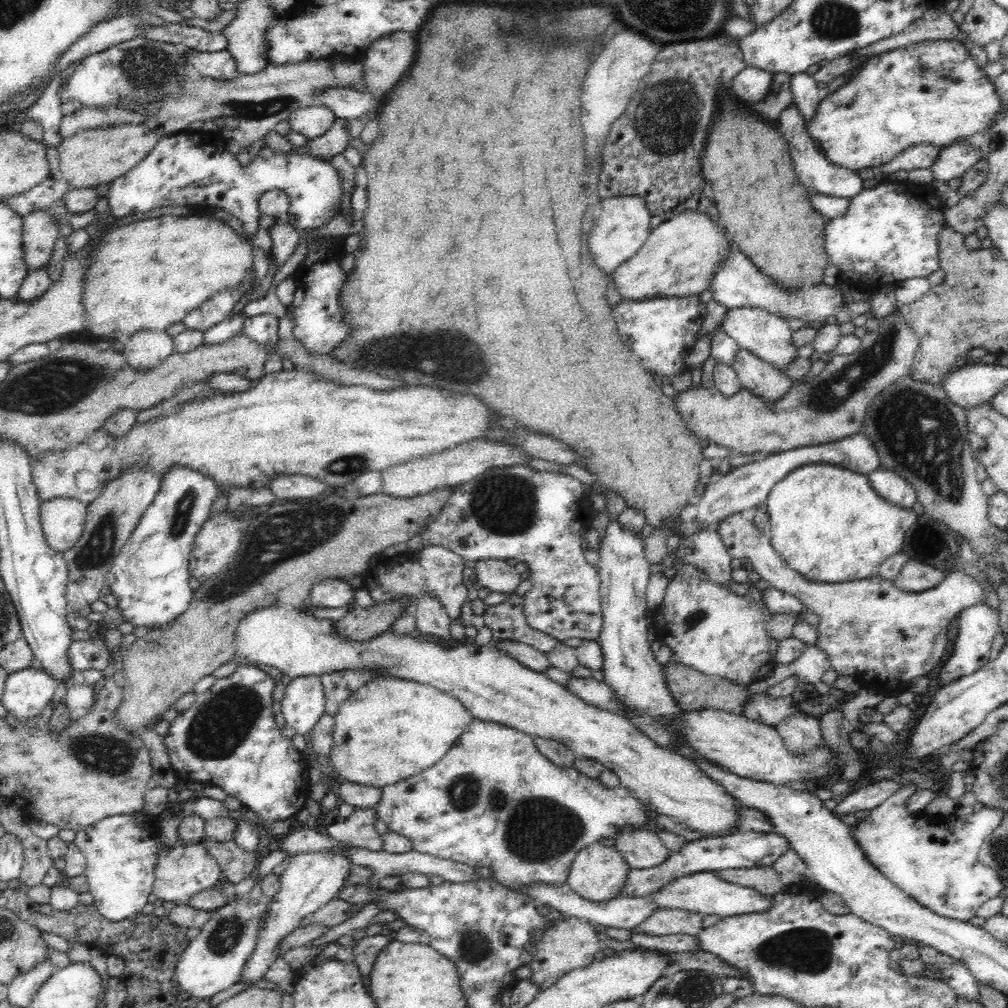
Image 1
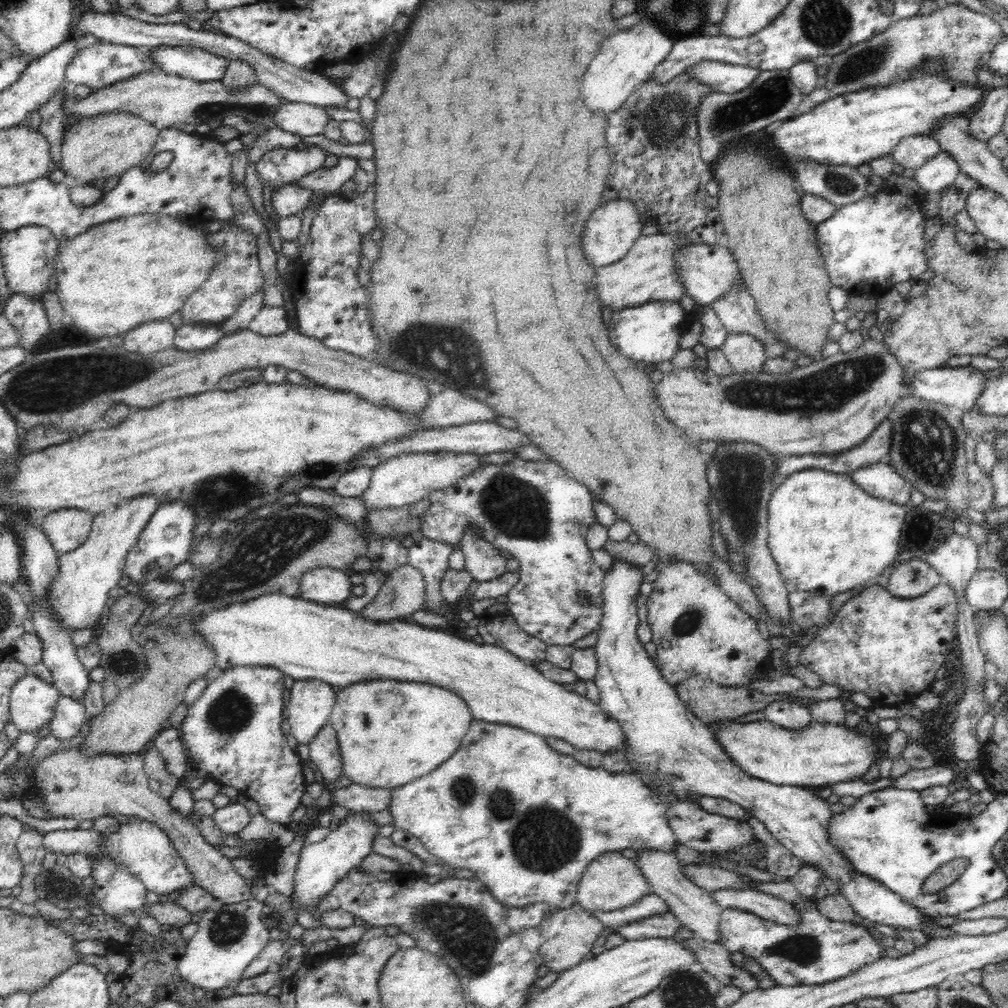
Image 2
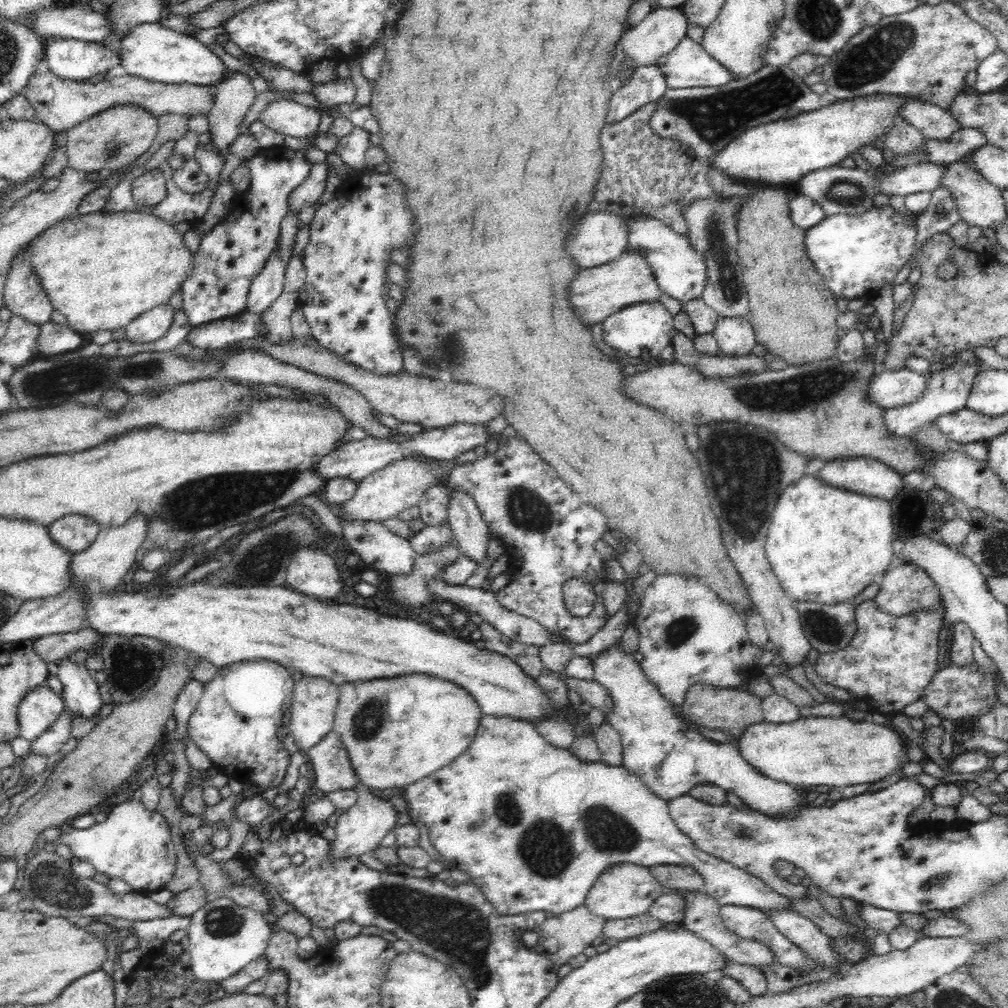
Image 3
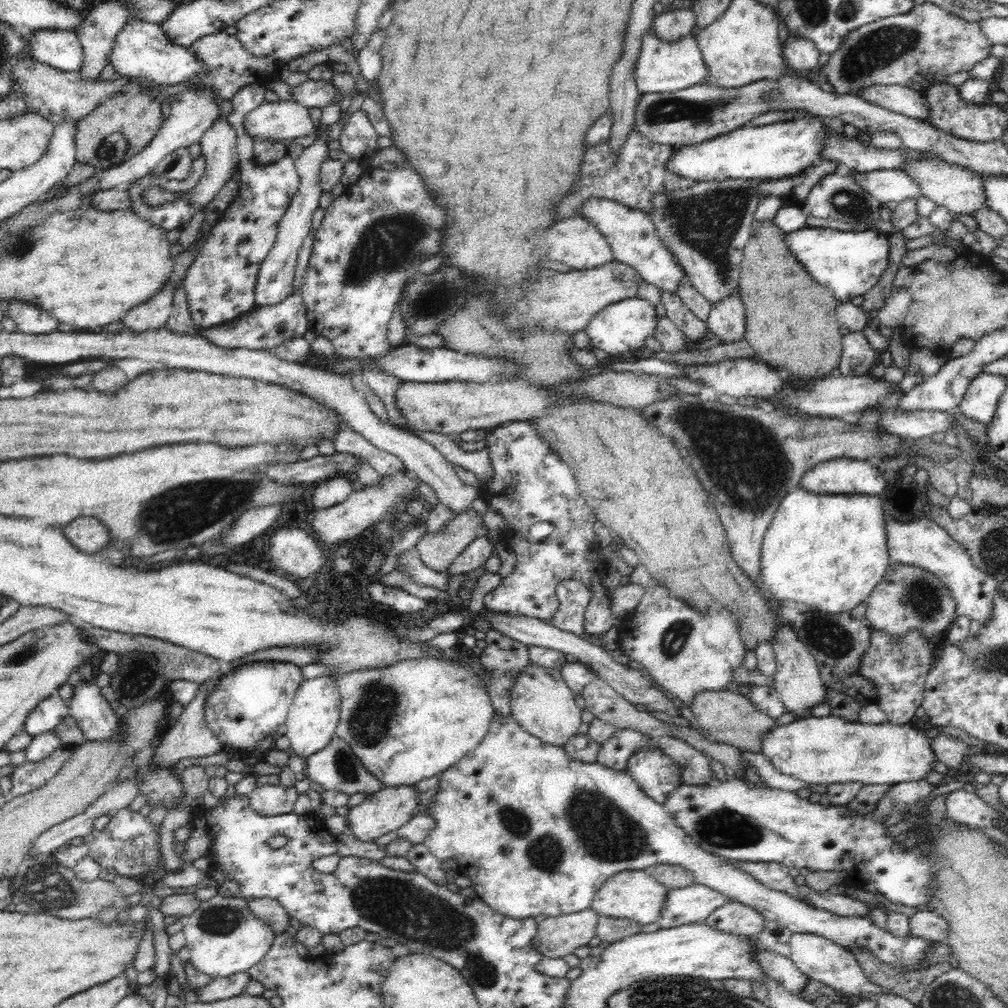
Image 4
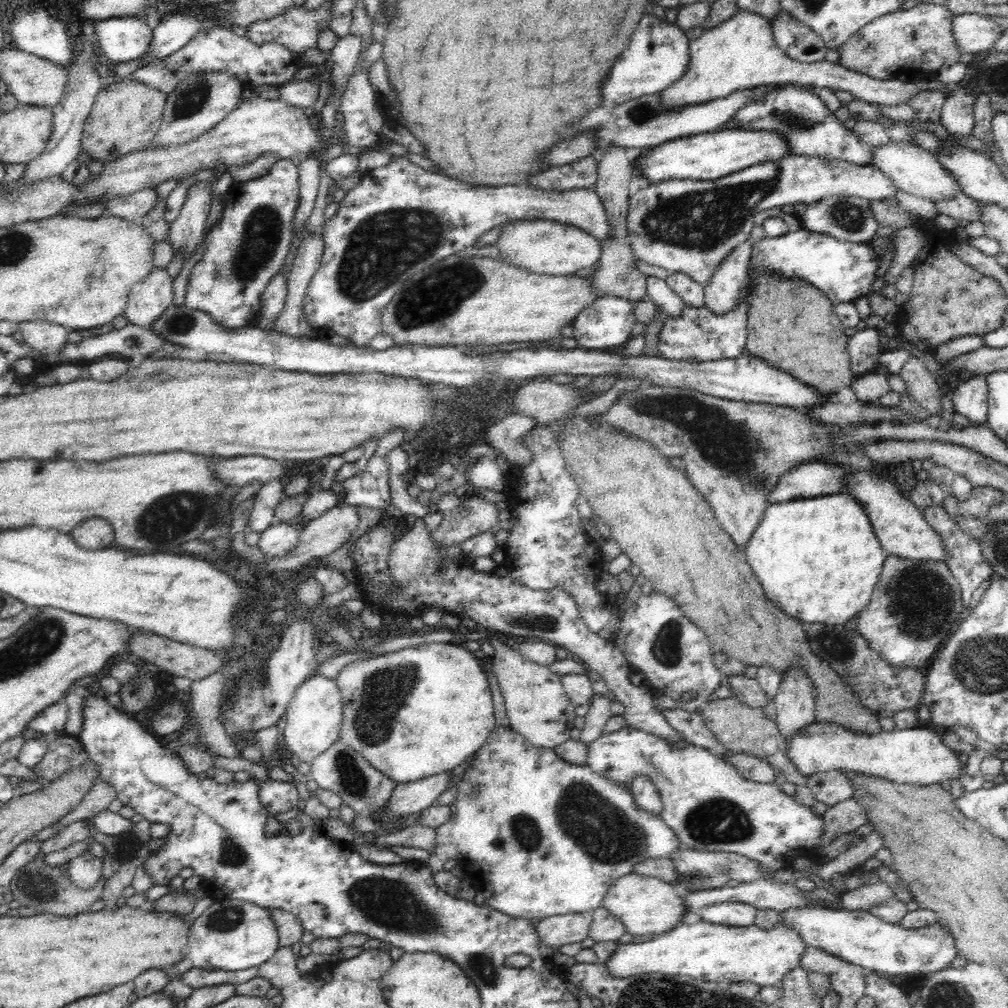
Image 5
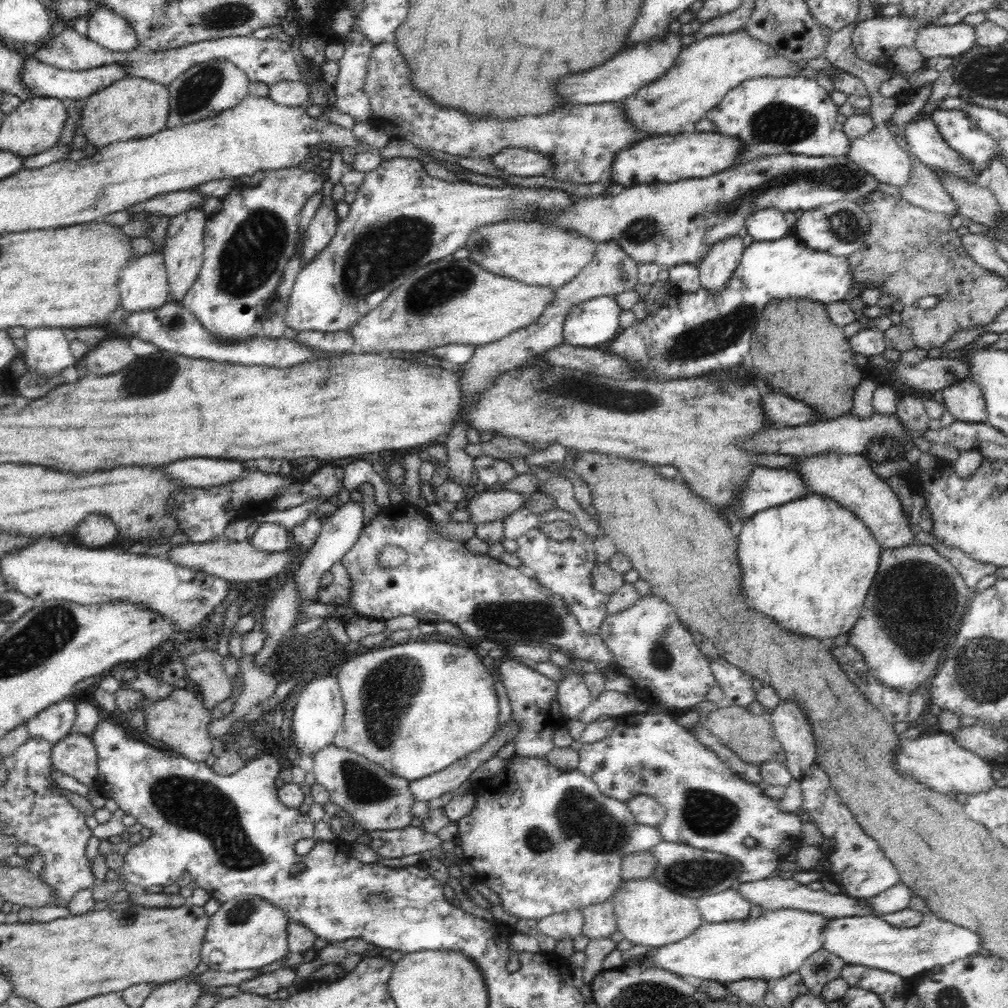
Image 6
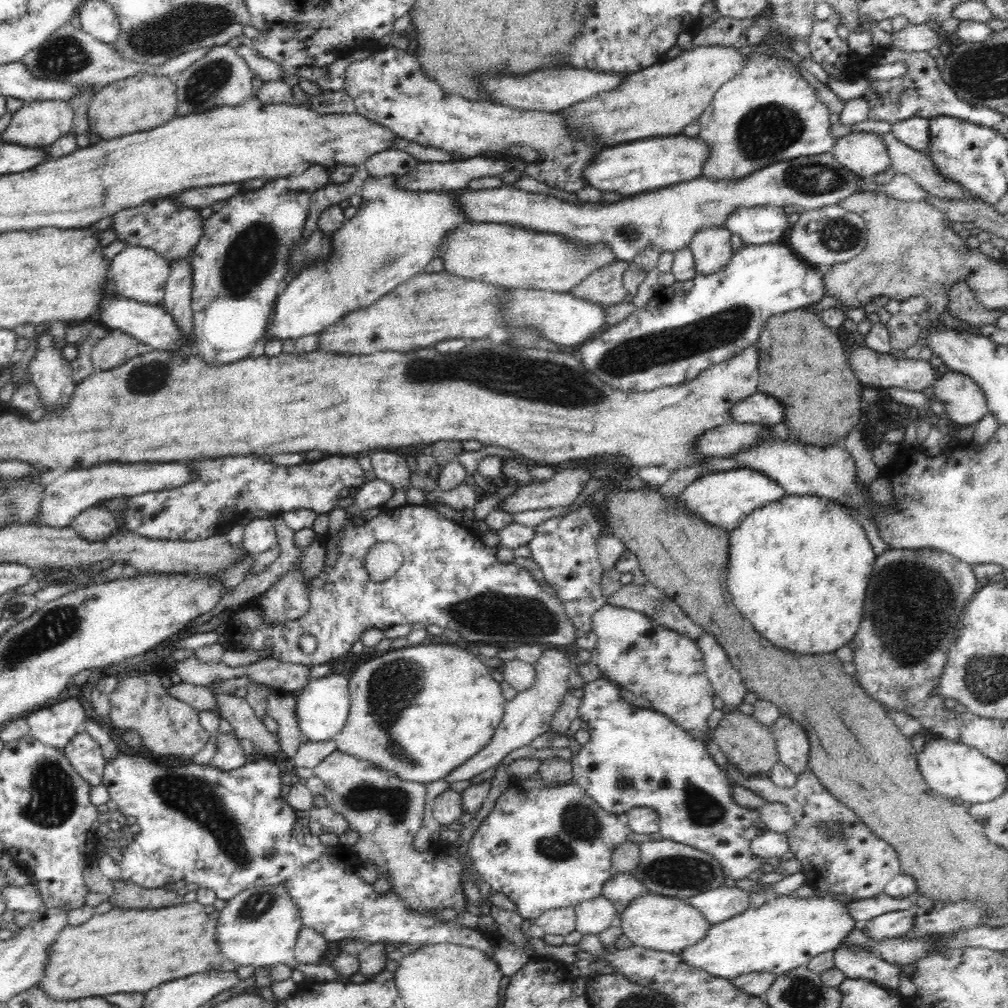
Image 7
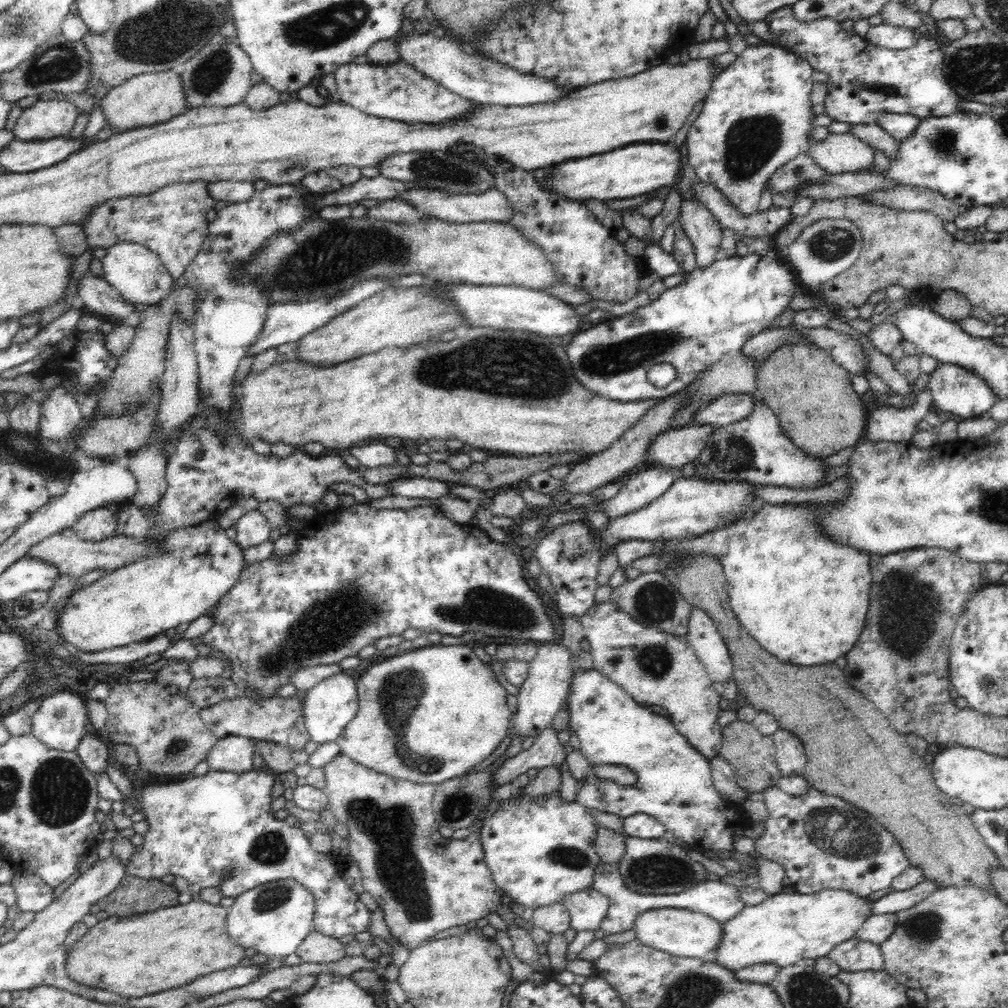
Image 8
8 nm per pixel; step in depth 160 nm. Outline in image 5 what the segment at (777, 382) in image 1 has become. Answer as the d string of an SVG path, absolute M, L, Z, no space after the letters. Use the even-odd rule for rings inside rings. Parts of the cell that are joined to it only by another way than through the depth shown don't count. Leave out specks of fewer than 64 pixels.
M754 240L744 242L722 260L711 282L704 287L705 306L712 314L728 314L736 308L742 287L749 278Z

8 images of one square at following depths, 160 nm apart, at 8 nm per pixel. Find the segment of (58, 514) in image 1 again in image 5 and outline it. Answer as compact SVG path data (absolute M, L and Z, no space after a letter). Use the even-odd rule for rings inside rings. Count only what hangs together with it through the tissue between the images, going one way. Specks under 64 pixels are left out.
M89 518L75 526L69 534L84 550L100 550L113 546L115 530L107 520Z

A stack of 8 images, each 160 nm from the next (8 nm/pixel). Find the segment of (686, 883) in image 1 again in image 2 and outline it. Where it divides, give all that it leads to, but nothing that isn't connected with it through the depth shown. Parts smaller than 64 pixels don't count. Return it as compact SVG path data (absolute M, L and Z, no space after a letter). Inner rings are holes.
M718 889L713 897L722 910L737 908L764 920L794 927L801 921L795 905L756 889Z

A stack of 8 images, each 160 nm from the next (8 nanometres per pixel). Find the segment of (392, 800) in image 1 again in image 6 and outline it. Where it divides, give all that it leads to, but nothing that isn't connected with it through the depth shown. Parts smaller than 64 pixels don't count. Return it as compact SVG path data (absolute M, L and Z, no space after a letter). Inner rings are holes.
M516 753L505 761L506 766L497 774L489 777L482 790L474 790L474 794L477 796L475 805L468 816L456 821L458 833L455 840L460 840L459 846L463 850L463 856L468 856L468 860L484 862L484 882L488 884L494 894L498 894L501 905L506 912L512 913L518 918L534 918L539 921L551 914L568 912L568 910L582 910L586 906L606 902L610 900L614 891L624 881L621 877L622 858L626 854L650 851L656 844L665 841L658 827L639 824L632 815L632 811L628 808L628 803L622 802L620 799L610 798L608 795L601 793L596 783L590 777L582 774L580 770L562 771L556 768L556 765L552 766L545 757L524 758ZM917 895L908 908L922 912L922 922L913 927L895 927L876 915L850 915L831 918L821 930L822 949L838 956L845 965L861 965L902 976L921 975L930 968L967 958L981 948L980 937L971 929L938 918Z

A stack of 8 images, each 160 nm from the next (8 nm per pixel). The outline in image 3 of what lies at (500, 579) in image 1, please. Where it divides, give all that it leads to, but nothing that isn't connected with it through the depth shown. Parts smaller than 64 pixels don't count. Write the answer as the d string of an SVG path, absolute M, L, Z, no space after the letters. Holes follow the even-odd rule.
M450 492L447 522L451 526L451 540L460 554L477 565L484 562L491 534L477 504L467 492Z

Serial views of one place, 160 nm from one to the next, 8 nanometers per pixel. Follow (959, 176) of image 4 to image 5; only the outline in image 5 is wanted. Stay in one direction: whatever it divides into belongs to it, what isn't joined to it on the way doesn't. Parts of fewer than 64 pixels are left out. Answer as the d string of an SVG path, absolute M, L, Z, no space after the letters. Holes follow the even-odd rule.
M894 140L886 142L882 146L872 146L871 148L872 160L870 160L870 164L888 175L896 188L908 192L908 194L936 203L937 201L948 201L962 192L960 185L956 183L956 177L944 169L944 166L940 165L938 159L931 152L922 150L916 145Z

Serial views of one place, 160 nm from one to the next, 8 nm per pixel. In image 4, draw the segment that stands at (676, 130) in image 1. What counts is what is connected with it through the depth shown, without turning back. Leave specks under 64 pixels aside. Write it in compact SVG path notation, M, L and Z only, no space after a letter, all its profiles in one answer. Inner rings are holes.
M630 129L625 138L624 146L621 146L615 155L612 153L610 143L600 143L588 150L582 164L582 178L578 180L578 190L566 196L564 202L556 208L557 221L579 215L588 198L605 198L619 204L632 207L644 213L653 212L652 196L660 192L670 192L676 188L687 186L688 181L676 175L666 167L668 160L672 158L676 147L674 145L659 145L649 141L638 129Z

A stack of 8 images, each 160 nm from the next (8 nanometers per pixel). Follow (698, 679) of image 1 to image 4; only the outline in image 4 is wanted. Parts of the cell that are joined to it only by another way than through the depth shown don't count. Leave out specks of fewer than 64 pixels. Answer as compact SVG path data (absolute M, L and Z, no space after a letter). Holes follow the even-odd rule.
M744 690L698 692L694 696L694 702L690 705L690 709L694 713L696 726L703 729L703 733L709 738L718 743L736 746L739 750L746 752L762 753L761 736L777 725L772 718L756 709L756 705L749 700Z

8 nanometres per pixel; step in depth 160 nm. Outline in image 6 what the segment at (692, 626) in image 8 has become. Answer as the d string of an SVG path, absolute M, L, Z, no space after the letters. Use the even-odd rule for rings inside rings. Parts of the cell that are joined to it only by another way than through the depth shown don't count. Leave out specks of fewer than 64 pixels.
M723 656L718 660L710 660L710 669L715 682L724 692L724 705L746 707L757 700L753 678L744 674L742 669L732 666Z

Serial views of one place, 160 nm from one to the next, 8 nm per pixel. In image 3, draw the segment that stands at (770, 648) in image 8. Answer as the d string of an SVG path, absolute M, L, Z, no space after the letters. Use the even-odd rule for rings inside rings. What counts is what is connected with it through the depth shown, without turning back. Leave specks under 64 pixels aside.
M804 473L799 479L798 482L790 484L786 490L782 491L772 511L771 525L765 544L766 556L768 561L770 561L772 571L778 577L782 588L786 591L786 595L792 599L792 602L808 601L838 604L839 602L847 601L849 598L855 598L857 594L860 594L872 582L879 581L885 572L896 563L893 556L894 550L892 549L892 540L896 537L896 534L894 534L894 524L892 524L892 506L890 506L890 502L883 498L869 497L829 486L821 482L818 475L812 476Z

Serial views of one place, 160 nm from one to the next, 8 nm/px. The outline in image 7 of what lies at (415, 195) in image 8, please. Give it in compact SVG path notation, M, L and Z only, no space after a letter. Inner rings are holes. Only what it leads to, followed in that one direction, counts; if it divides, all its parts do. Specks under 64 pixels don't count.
M832 153L814 154L811 157L798 157L775 162L735 181L710 179L701 175L688 182L681 182L663 189L630 195L615 204L564 202L545 193L534 193L514 187L496 187L491 189L462 189L456 191L462 213L467 213L470 223L496 223L512 225L532 231L558 234L570 241L580 241L590 245L607 245L616 260L631 260L649 247L656 247L661 253L672 252L689 247L691 239L705 226L719 228L725 226L728 216L740 207L794 205L799 212L818 209L824 206L842 203L844 198L860 190L864 178L842 166Z

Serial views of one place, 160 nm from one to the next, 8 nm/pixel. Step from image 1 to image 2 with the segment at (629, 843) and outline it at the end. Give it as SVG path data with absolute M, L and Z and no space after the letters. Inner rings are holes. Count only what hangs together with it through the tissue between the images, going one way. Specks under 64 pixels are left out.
M642 849L637 853L636 864L647 878L651 892L664 900L682 926L694 932L698 939L716 943L719 939L719 922L723 910L714 900L713 893L700 889L692 879L682 873L683 865L672 851Z

